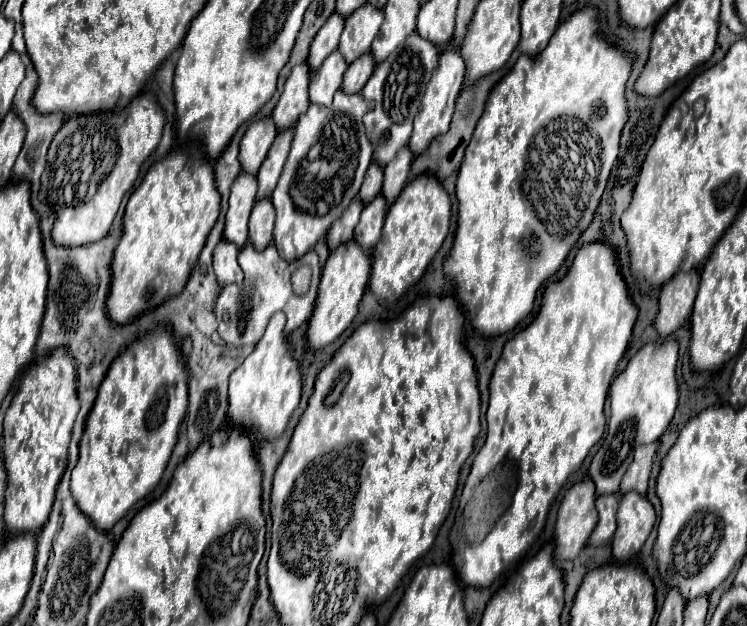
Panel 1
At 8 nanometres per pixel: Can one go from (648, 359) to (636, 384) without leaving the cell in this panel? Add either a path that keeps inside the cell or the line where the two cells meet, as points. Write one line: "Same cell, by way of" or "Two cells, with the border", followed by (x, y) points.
Same cell, by way of (644, 371)

